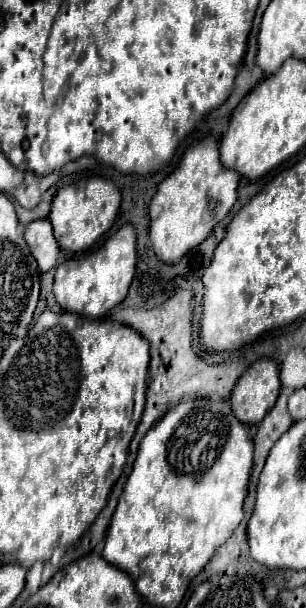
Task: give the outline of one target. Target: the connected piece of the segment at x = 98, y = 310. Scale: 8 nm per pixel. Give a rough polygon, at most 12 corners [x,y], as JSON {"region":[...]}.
{"region":[[120,227],[98,251],[56,269],[68,313],[100,319],[136,273],[136,235]]}

